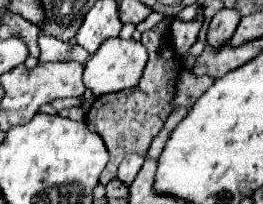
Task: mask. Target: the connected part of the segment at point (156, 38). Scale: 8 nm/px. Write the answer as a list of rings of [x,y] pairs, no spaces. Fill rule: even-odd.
[[[164,17],[164,21],[158,23],[154,29],[142,33],[142,43],[150,51],[150,59],[140,79],[140,85],[136,85],[136,89],[126,89],[124,93],[110,93],[110,95],[98,97],[86,115],[88,129],[96,131],[102,137],[110,153],[110,161],[100,175],[100,185],[106,185],[116,177],[116,169],[128,153],[138,153],[142,157],[146,155],[152,139],[162,131],[164,121],[174,109],[172,99],[176,97],[176,81],[182,71],[182,59],[180,55],[176,57],[174,45],[168,37],[170,25],[172,25],[172,19]]]

